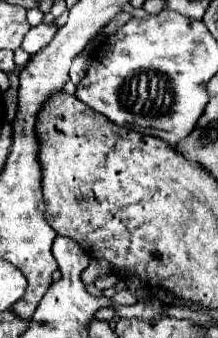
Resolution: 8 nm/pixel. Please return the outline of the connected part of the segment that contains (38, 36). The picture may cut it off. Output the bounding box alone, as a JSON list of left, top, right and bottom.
[22,24,56,56]

